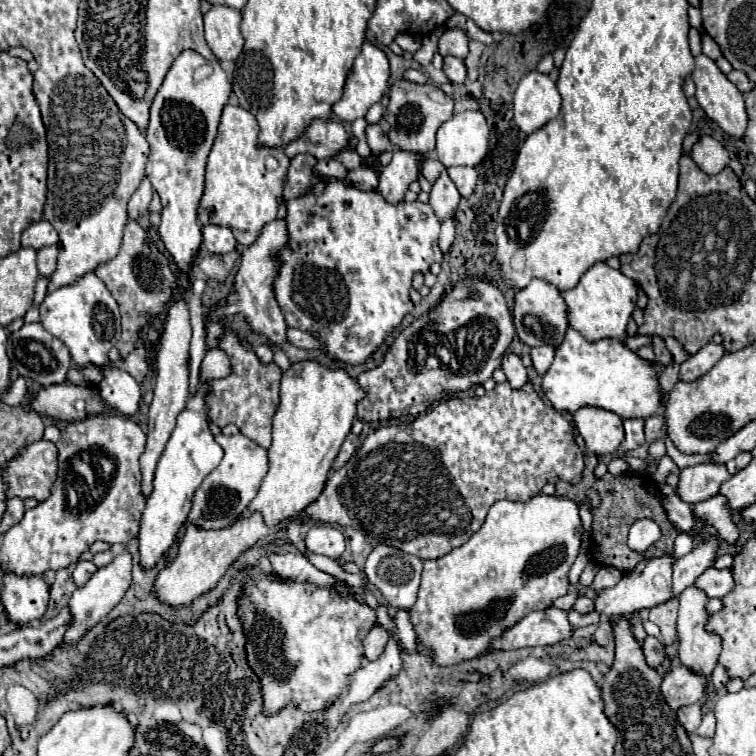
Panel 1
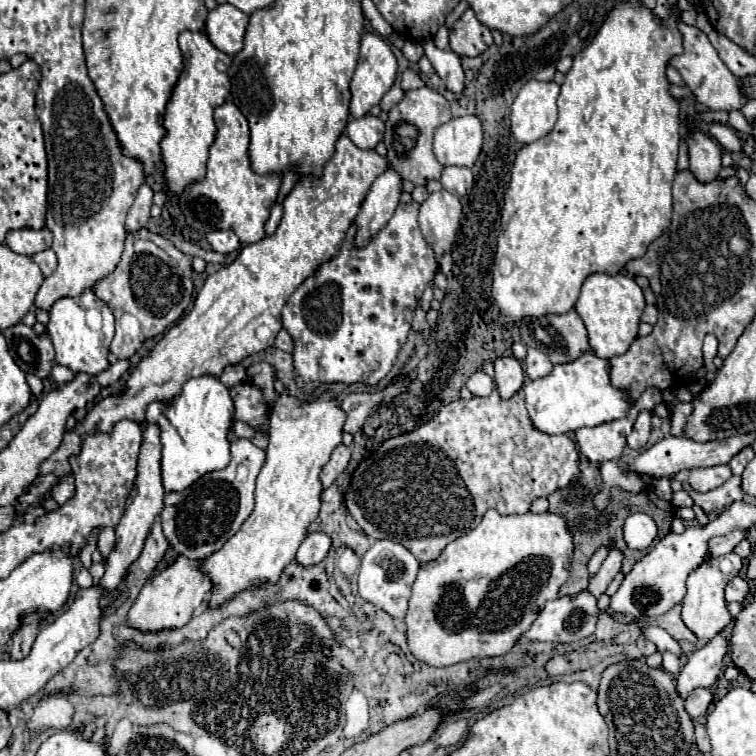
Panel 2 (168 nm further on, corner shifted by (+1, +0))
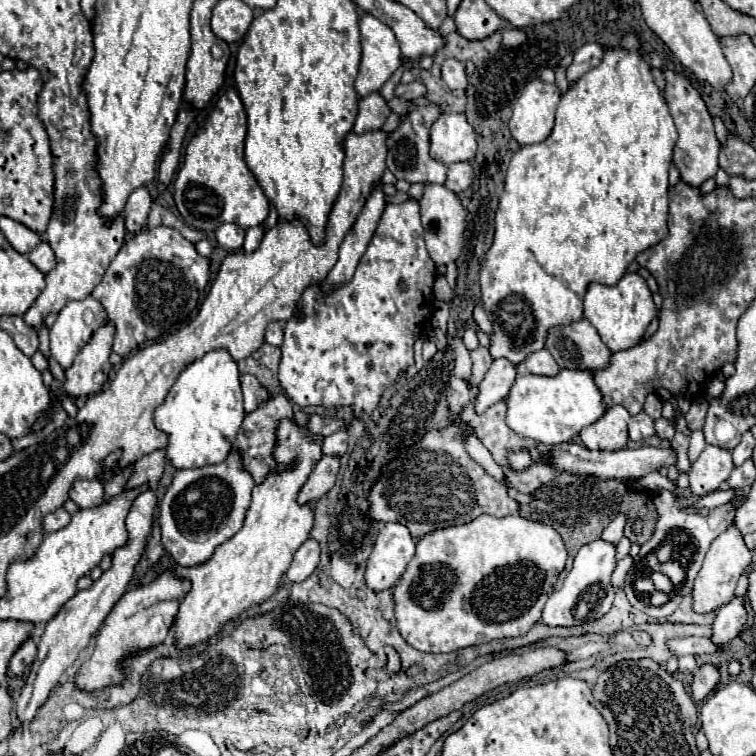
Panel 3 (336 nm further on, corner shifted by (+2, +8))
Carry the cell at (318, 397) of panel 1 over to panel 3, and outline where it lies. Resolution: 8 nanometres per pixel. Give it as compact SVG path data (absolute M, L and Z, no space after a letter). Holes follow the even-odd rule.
M282 420L274 448L278 466L266 476L264 484L252 490L252 504L246 512L244 526L230 540L220 544L208 562L192 568L174 568L176 578L190 580L192 584L172 622L178 650L188 650L212 638L224 624L240 618L244 610L266 602L278 590L282 576L292 564L294 552L308 540L312 530L312 504L300 506L296 496L320 456L322 448L308 436L304 426Z

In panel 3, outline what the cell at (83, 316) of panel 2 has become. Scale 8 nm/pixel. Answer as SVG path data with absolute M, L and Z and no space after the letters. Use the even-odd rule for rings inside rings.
M86 296L84 300L68 302L54 326L50 328L50 350L54 360L68 370L76 354L86 346L94 328L106 320L106 312L98 300Z

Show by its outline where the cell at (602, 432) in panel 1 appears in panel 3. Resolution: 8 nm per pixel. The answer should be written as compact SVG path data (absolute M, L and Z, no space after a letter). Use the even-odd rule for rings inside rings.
M612 406L604 412L602 418L598 418L594 424L590 424L580 432L580 440L590 450L620 450L628 442L628 430L626 430L628 420L630 420L630 414L624 406Z

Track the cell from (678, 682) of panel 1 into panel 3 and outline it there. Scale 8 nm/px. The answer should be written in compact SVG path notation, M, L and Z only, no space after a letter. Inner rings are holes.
M734 596L730 602L718 608L716 620L712 624L714 626L712 640L716 644L728 644L732 638L736 638L744 630L748 620L744 602L746 602L746 596Z

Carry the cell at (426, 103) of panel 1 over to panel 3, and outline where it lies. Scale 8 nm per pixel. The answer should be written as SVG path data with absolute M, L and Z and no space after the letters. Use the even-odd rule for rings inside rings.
M426 96L412 100L412 102L414 102L414 108L402 118L400 128L396 128L388 138L386 166L398 180L406 180L410 184L416 184L416 182L420 182L420 184L444 184L446 182L446 166L428 154L428 150L430 150L430 126L440 116L440 110L432 102L428 102Z

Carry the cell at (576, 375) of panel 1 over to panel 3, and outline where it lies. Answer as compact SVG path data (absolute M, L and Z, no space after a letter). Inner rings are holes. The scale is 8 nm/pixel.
M560 370L558 376L518 376L506 398L506 424L522 438L542 442L546 446L570 442L582 428L594 424L604 414L602 394L588 370Z

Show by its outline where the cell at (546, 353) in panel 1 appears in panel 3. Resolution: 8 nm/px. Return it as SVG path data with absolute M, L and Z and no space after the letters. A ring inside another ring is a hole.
M548 350L534 352L534 356L528 356L524 366L530 374L540 374L540 376L556 376L560 372L556 360L552 358L552 354Z

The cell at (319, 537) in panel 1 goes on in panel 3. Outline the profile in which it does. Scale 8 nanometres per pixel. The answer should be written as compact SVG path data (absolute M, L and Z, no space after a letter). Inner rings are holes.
M308 538L298 548L298 552L294 554L294 562L288 568L288 572L286 572L286 580L288 582L302 582L302 580L306 580L316 570L318 560L320 560L320 546L318 546L316 540Z

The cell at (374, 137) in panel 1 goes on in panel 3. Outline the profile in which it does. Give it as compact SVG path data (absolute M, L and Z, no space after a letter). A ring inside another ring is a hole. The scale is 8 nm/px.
M372 92L368 96L360 98L360 110L358 110L358 118L354 122L354 132L362 134L368 130L380 130L386 122L386 118L390 116L390 108L388 102L382 98L380 92Z

